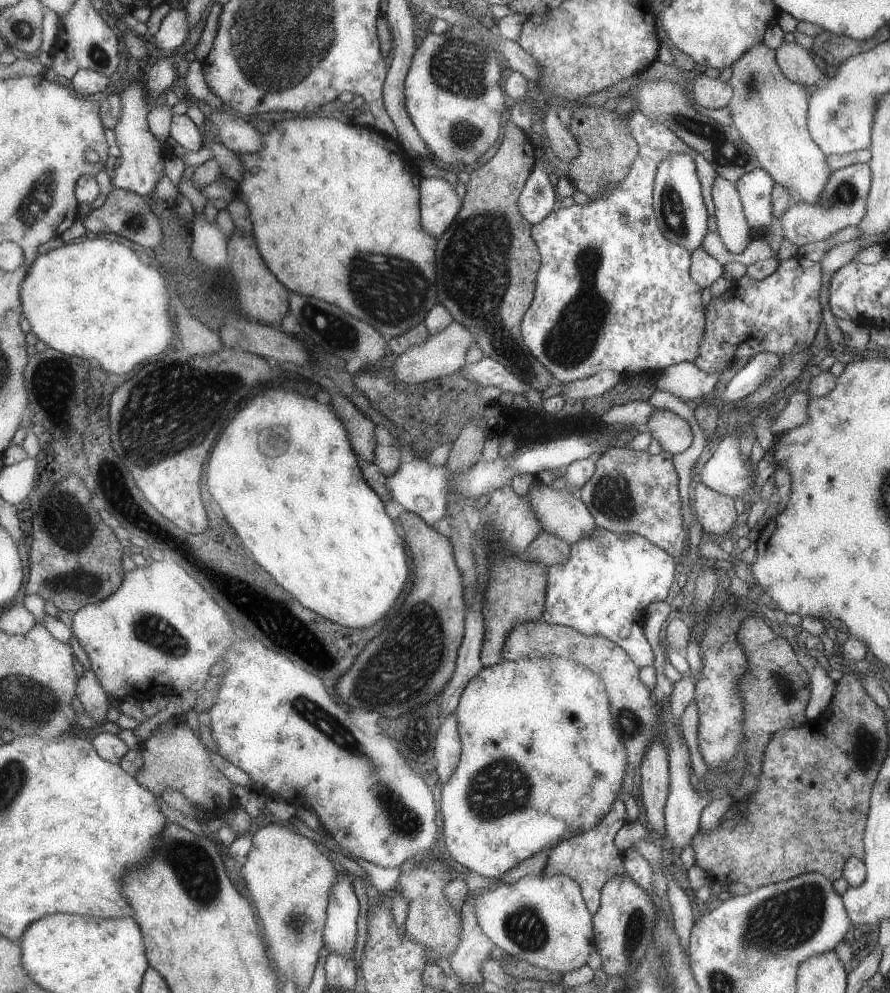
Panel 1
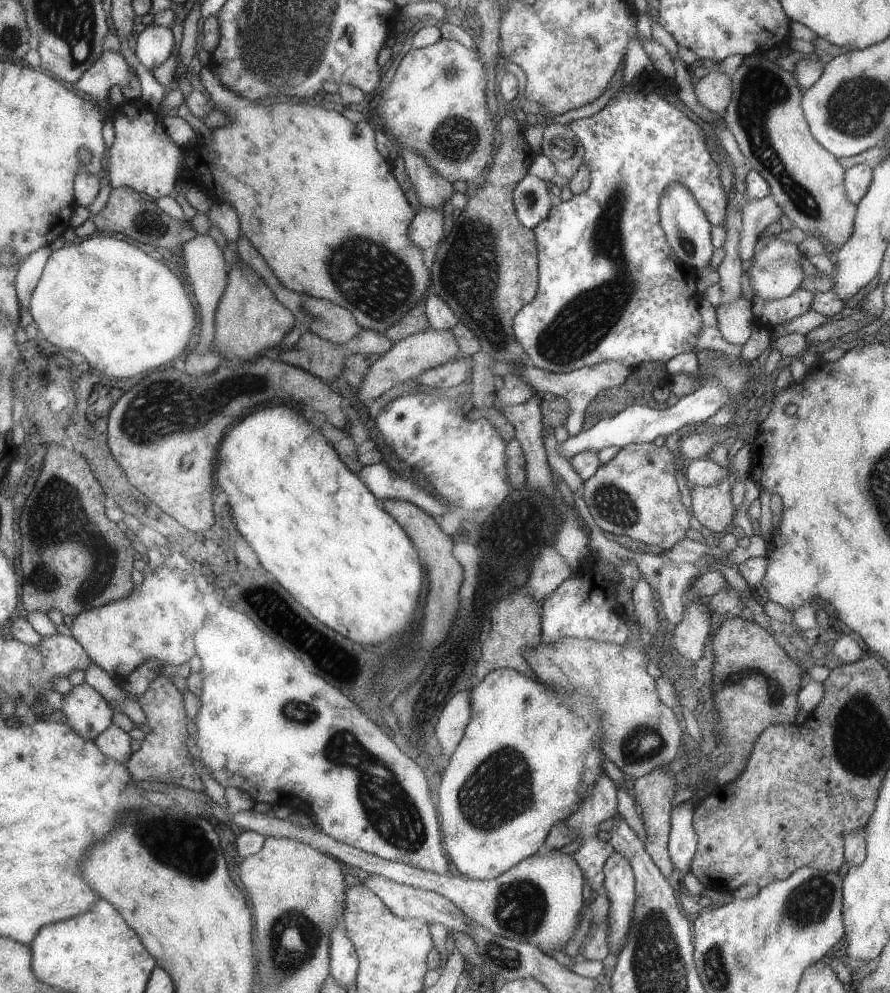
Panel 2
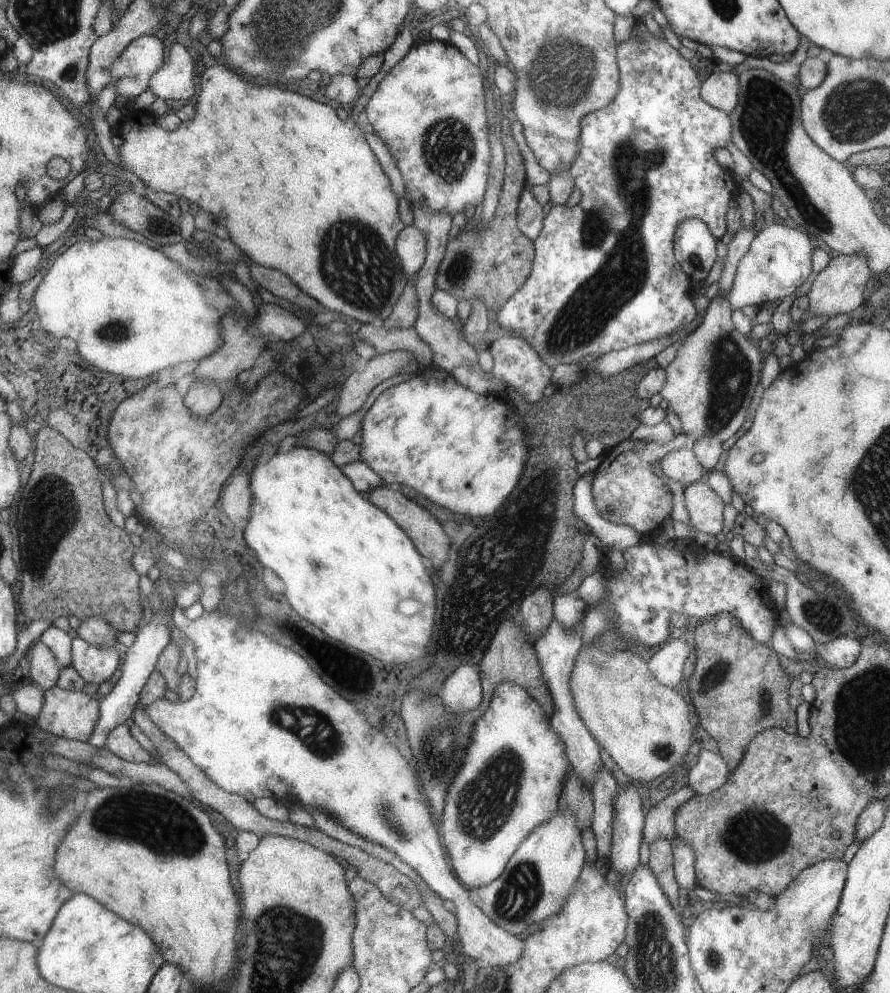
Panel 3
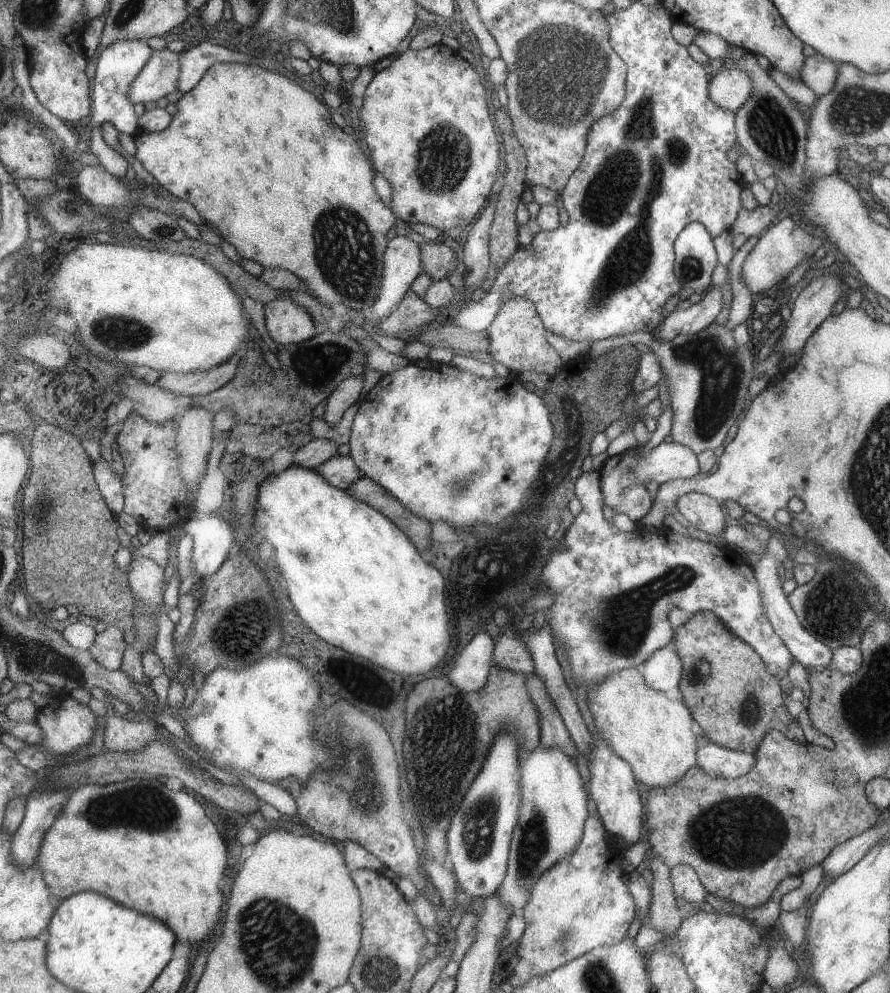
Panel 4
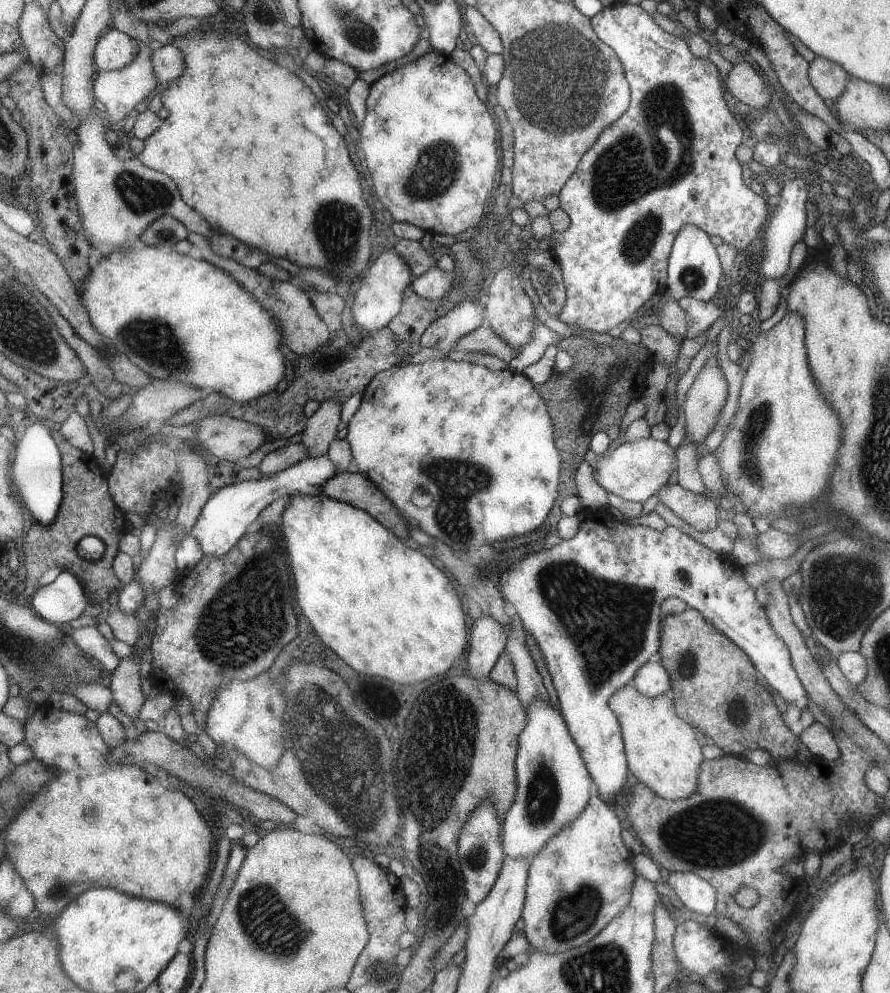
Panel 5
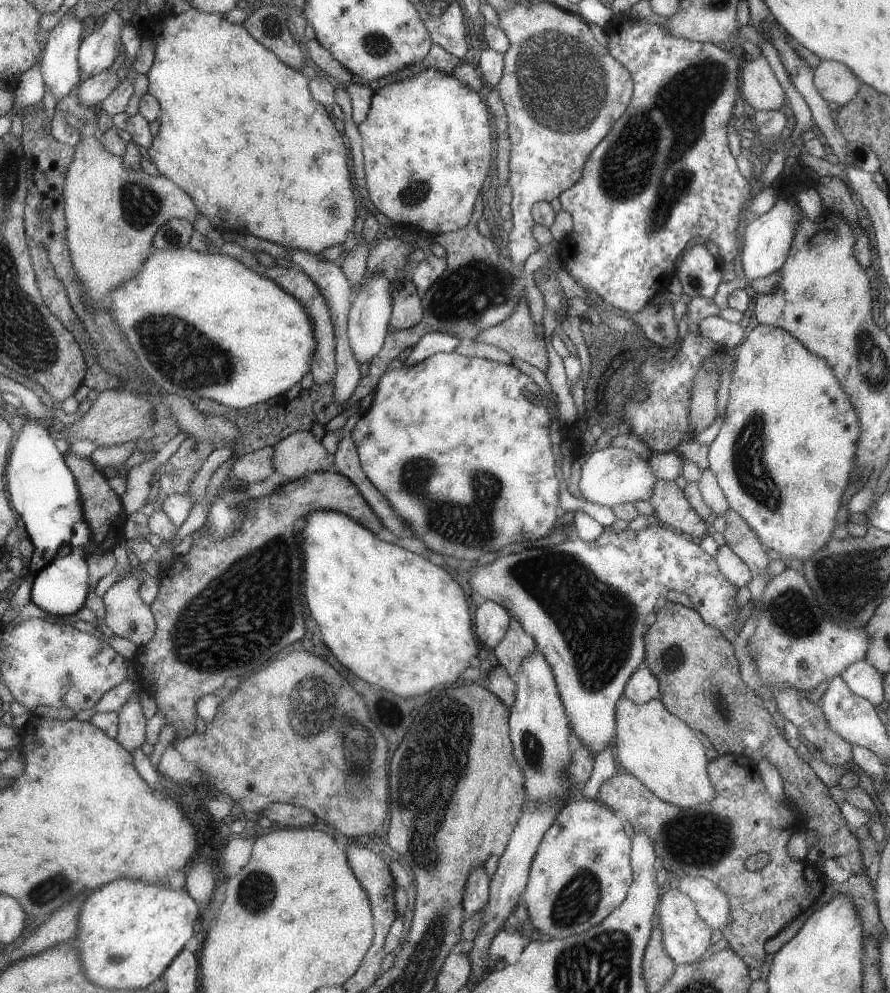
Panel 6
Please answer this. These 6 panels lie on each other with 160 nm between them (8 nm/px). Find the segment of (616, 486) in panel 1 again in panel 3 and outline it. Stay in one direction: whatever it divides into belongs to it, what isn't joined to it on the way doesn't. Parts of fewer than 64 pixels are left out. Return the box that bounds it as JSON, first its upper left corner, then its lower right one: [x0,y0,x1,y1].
[591,433,688,535]

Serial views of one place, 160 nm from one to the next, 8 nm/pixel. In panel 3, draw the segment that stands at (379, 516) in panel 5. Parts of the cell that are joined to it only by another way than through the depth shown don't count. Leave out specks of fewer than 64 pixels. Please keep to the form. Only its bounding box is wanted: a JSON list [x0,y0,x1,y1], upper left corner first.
[366,486,449,571]

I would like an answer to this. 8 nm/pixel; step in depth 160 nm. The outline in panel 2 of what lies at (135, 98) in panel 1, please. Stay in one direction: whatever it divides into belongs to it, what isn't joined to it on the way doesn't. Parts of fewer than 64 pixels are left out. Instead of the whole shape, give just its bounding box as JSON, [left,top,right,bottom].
[106,64,430,333]

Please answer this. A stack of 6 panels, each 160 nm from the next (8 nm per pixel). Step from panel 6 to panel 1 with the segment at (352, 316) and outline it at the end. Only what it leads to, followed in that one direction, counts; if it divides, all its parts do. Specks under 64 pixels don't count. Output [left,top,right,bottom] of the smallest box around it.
[419,177,462,238]

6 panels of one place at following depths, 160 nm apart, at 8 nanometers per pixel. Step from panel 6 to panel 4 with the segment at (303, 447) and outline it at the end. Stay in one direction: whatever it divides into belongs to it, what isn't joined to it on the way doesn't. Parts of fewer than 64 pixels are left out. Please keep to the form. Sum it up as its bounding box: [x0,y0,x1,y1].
[323,374,363,425]

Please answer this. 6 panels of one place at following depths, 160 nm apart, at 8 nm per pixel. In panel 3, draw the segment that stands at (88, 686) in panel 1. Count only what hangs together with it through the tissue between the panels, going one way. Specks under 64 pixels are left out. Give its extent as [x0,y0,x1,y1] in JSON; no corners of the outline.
[37,687,100,743]

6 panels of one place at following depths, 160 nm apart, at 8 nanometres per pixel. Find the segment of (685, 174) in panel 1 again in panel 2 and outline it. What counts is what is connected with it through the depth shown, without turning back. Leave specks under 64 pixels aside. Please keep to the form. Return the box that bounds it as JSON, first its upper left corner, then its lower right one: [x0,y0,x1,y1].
[658,182,714,271]

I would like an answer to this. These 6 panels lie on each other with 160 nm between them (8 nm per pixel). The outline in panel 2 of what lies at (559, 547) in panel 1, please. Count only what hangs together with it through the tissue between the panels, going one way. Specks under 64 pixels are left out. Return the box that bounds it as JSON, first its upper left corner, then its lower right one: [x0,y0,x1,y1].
[527,544,570,606]

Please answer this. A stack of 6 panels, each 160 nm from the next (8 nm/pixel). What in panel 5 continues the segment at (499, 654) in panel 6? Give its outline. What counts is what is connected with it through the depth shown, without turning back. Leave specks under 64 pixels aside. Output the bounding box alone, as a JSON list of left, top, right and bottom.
[503,612,547,707]

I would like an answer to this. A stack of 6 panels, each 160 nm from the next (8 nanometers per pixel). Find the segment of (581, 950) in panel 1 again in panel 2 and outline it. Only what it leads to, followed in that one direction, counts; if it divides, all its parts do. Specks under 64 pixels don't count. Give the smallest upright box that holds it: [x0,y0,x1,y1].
[208,799,583,952]

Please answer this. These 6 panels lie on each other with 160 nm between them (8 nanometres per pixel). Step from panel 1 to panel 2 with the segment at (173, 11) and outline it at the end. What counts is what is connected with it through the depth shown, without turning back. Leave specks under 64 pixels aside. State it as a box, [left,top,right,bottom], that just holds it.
[132,24,178,72]

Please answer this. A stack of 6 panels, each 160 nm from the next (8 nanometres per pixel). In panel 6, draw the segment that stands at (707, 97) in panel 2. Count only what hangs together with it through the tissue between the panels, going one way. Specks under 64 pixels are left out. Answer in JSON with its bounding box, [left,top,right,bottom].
[742,54,786,111]

